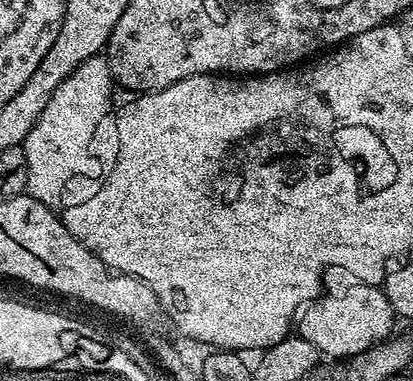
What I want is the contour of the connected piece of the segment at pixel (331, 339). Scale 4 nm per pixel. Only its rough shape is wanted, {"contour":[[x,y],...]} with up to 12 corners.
{"contour":[[351,282],[298,313],[324,357],[368,352],[396,331],[382,287]]}

